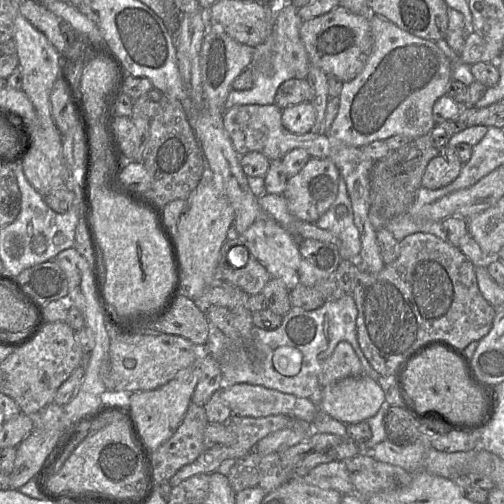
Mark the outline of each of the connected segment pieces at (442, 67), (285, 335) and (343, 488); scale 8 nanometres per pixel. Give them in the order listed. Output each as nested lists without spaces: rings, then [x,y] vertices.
[[[369,14],[369,24],[373,38],[371,53],[362,71],[354,79],[343,82],[338,113],[328,132],[329,137],[362,147],[393,135],[405,135],[413,140],[427,134],[436,125],[432,115],[433,105],[447,94],[452,81],[449,59],[435,42],[416,37],[380,15]]]
[[[344,293],[335,300],[327,300],[321,307],[307,311],[293,307],[282,317],[281,325],[275,330],[251,329],[251,348],[244,348],[229,339],[220,329],[210,324],[205,352],[220,365],[225,384],[247,383],[260,385],[291,394],[310,398],[320,389],[319,374],[326,361],[341,341],[351,344],[357,354],[364,374],[378,380],[379,375],[365,358],[357,340],[357,307],[351,294]]]
[[[342,460],[320,464],[310,470],[304,479],[321,488],[337,490],[342,495],[355,494],[346,464]]]

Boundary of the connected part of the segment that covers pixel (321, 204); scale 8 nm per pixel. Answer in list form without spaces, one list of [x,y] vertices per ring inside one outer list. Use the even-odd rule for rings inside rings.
[[[311,157],[296,175],[287,180],[283,196],[289,212],[296,219],[315,223],[334,202],[339,178],[338,168],[331,159]]]

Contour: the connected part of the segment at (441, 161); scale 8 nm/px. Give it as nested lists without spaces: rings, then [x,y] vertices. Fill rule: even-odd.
[[[447,146],[429,161],[421,186],[432,190],[447,186],[458,177],[462,166],[455,147]]]

